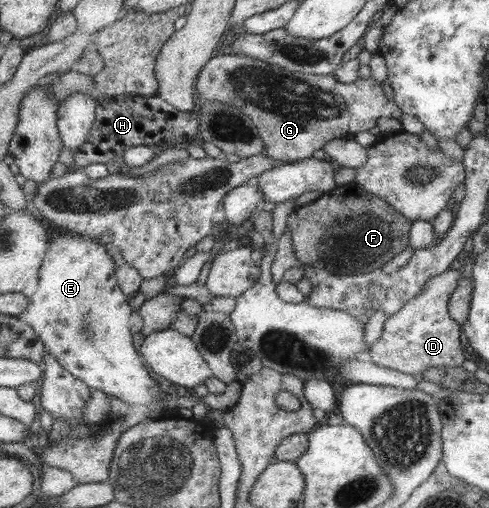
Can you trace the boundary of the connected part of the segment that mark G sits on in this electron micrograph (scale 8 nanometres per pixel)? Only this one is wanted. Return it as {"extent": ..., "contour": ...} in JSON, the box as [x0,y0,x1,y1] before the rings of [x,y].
{"extent":[197,54,401,163],"contour":[[[219,54],[217,58],[212,58],[212,60],[204,66],[204,69],[201,70],[200,78],[197,81],[197,96],[198,102],[219,101],[219,103],[235,105],[235,107],[241,109],[241,111],[249,116],[249,118],[252,118],[255,126],[260,132],[261,140],[263,140],[263,144],[265,144],[265,149],[263,149],[262,155],[268,156],[268,158],[271,158],[273,161],[279,161],[281,163],[293,163],[312,158],[315,150],[321,150],[325,144],[328,144],[329,141],[341,138],[341,136],[345,136],[345,134],[355,135],[355,132],[369,132],[369,130],[371,130],[371,128],[377,124],[377,118],[381,118],[381,116],[385,116],[385,118],[400,119],[401,108],[397,106],[397,102],[389,102],[389,98],[385,96],[385,92],[383,92],[381,85],[383,85],[383,82],[373,80],[372,77],[368,79],[357,78],[357,80],[354,80],[353,82],[343,83],[339,79],[336,79],[334,75],[313,75],[298,73],[295,71],[291,72],[285,68],[282,69],[280,66],[271,65],[266,62],[247,57],[247,55]]]}

